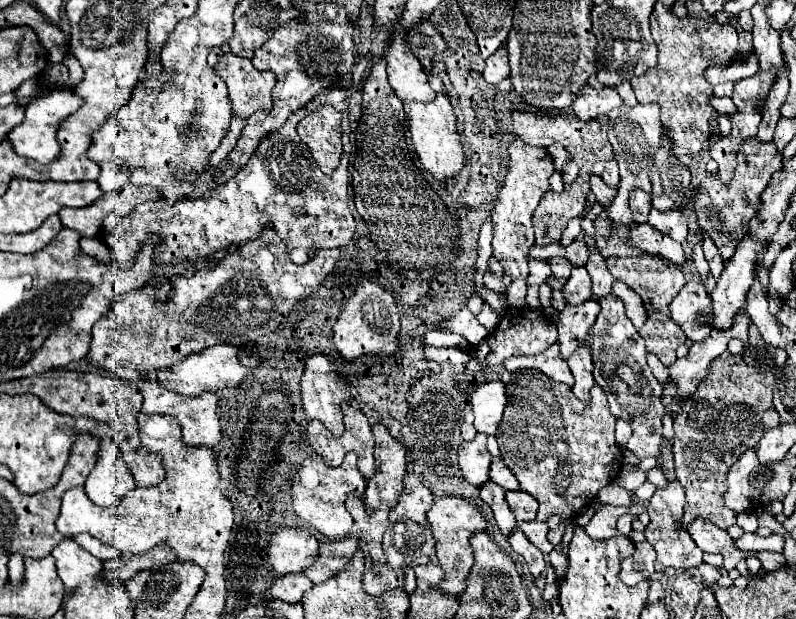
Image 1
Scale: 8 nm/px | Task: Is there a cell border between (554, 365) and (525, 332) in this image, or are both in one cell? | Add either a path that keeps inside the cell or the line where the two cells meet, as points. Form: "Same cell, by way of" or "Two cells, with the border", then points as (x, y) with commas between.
Two cells, with the border (513, 357), (533, 356), (542, 353), (543, 351), (546, 351), (549, 347), (551, 347), (551, 345), (554, 345), (557, 342)

